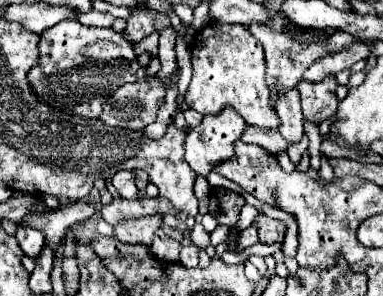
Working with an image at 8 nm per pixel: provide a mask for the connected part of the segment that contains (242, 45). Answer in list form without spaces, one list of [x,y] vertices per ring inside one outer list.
[[[209,23],[197,31],[191,45],[193,79],[185,93],[185,103],[195,111],[219,113],[225,105],[233,105],[245,123],[263,129],[277,129],[279,117],[269,107],[269,89],[265,85],[265,57],[261,43],[245,29],[245,25]]]

